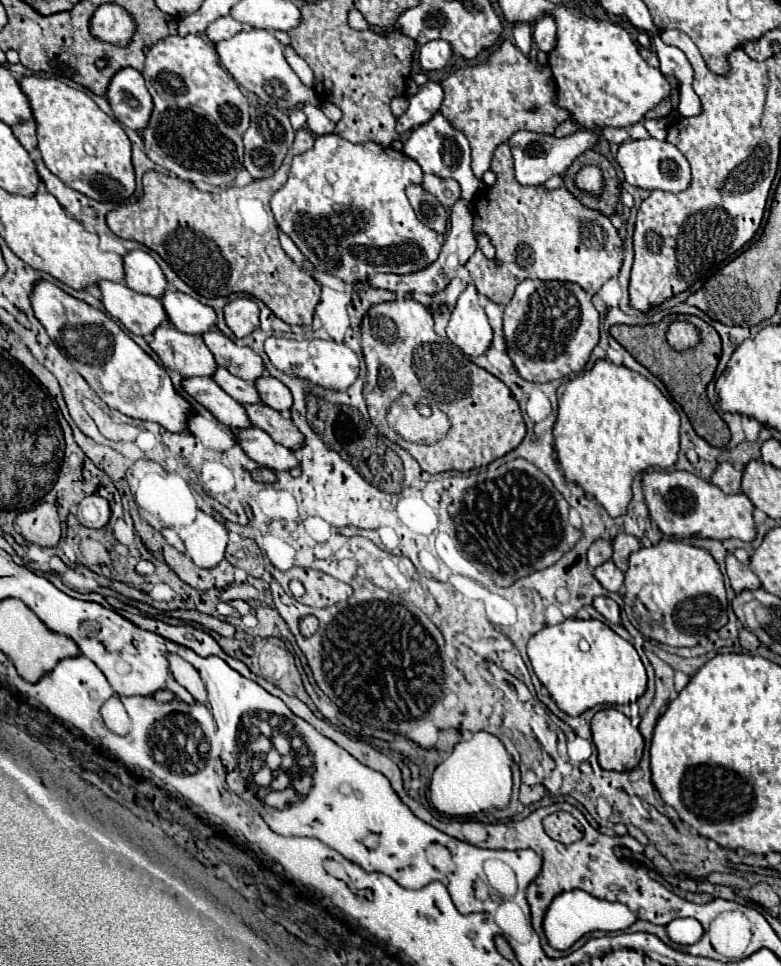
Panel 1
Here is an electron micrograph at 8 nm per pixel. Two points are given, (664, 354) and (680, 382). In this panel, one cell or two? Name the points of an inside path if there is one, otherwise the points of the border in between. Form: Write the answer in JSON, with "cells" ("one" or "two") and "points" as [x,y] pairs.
{"cells":"one","points":[[673,368]]}

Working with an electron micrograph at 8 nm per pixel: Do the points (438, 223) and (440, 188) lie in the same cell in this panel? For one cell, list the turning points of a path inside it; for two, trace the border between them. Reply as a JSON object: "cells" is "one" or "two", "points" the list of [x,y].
{"cells":"two","points":[[422,184],[422,187],[428,193],[434,195],[448,209]]}

